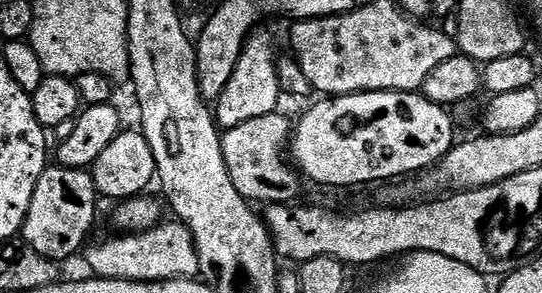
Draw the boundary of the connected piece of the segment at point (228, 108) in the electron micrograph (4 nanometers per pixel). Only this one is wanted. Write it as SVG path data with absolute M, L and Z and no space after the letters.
M251 34L246 40L246 46L242 48L242 56L236 65L236 73L232 73L228 89L224 89L221 98L216 101L216 122L223 132L236 129L236 125L244 125L244 121L272 115L279 110L278 98L282 99L284 94L279 68L274 63L274 43L258 34Z

